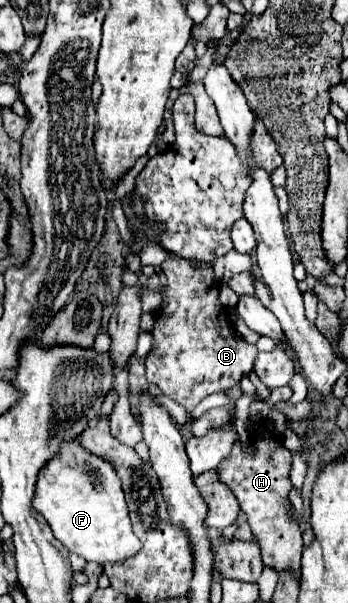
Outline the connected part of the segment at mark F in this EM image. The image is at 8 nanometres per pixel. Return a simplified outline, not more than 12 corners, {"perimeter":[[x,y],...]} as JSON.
{"perimeter":[[63,441],[33,509],[99,565],[141,549],[109,461]]}

